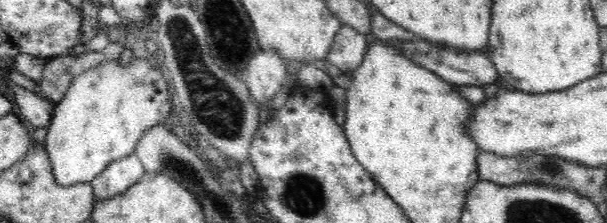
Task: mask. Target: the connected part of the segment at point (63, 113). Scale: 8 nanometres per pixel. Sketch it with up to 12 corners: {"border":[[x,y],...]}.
{"border":[[145,57],[75,77],[44,142],[91,184],[172,110]]}

